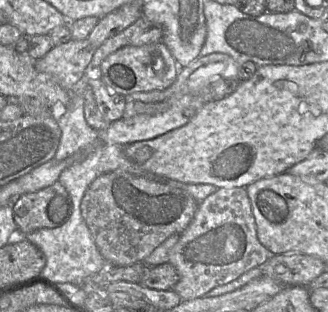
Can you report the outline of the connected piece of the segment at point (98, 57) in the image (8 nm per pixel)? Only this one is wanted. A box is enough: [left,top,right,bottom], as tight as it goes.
[90,16,162,66]

